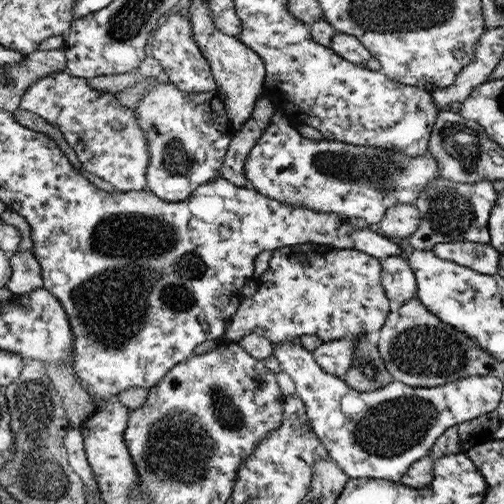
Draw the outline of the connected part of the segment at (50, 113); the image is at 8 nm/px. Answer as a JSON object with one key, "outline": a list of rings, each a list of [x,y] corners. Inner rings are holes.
{"outline":[[[60,71],[33,82],[22,95],[20,107],[41,116],[62,132],[70,148],[76,152],[85,175],[108,182],[116,193],[147,189],[147,171],[151,165],[150,143],[137,122],[135,111],[124,107],[114,95],[92,88],[85,78]]]}

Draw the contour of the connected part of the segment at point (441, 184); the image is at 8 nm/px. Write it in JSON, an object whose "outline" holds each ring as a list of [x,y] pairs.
{"outline":[[[438,176],[431,185],[426,186],[414,205],[420,212],[421,221],[408,242],[415,250],[431,250],[440,242],[489,244],[492,240],[490,216],[497,201],[498,194],[490,181],[456,183]]]}

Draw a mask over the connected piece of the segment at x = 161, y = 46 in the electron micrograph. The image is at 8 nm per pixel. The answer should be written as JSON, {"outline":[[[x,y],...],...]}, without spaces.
{"outline":[[[185,8],[176,10],[157,27],[152,41],[152,56],[162,65],[163,76],[174,82],[180,90],[188,92],[210,92],[218,89],[211,63],[203,54],[194,37],[193,23]]]}

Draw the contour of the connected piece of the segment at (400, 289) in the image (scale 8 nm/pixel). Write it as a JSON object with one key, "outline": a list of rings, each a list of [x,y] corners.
{"outline":[[[401,255],[386,257],[381,262],[383,287],[387,297],[391,298],[392,311],[396,311],[418,296],[415,271]]]}

